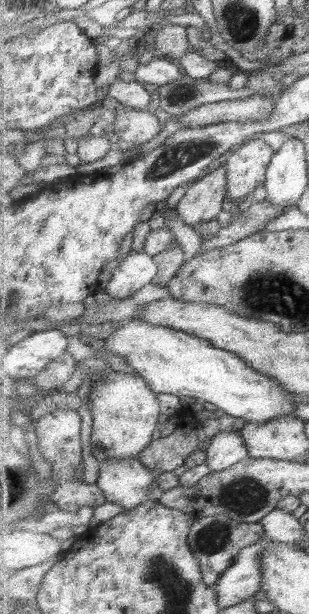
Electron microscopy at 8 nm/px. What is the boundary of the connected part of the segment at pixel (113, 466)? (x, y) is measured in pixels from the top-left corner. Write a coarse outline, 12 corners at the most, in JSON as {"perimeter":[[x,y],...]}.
{"perimeter":[[138,456],[100,462],[96,486],[132,510],[156,480]]}

